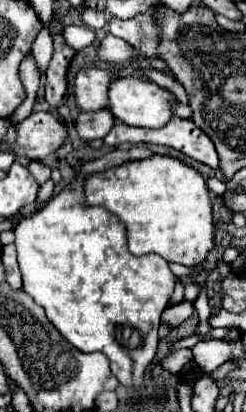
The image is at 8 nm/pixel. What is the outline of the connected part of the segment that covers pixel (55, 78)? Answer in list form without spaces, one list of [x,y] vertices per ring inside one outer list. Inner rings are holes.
[[[54,23],[50,25],[50,33],[54,37],[54,55],[46,69],[48,79],[46,79],[46,87],[44,87],[44,99],[50,107],[60,107],[66,103],[66,97],[68,97],[66,69],[76,51],[64,43],[62,31]]]

